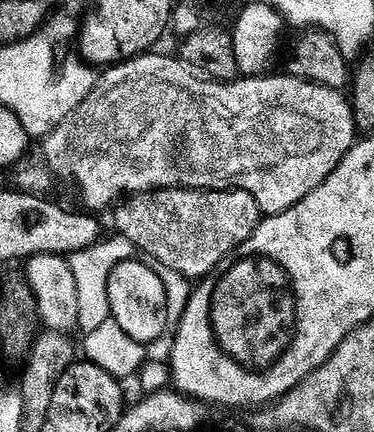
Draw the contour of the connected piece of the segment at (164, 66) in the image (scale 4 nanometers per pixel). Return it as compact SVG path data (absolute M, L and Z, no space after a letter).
M147 53L144 55L137 56L133 59L125 60L121 63L113 64L101 72L100 78L97 80L95 87L92 89L89 97L83 101L80 106L71 113L70 117L64 120L57 128L54 129L49 135L41 140L42 145L42 159L46 163L30 163L27 167L25 165L17 168L18 172L18 184L16 184L17 190L20 192L31 192L31 193L46 193L46 190L50 187L50 171L54 175L59 175L62 179L71 179L72 182L78 186L78 191L82 194L82 199L86 202L85 210L90 213L101 213L105 207L113 208L119 201L125 200L127 197L133 197L135 195L145 195L148 191L166 191L170 187L188 187L192 191L233 191L235 189L239 191L246 191L255 201L258 202L259 212L263 216L268 215L279 215L284 213L288 209L292 209L300 201L304 201L304 197L308 197L326 180L331 173L340 165L340 161L345 155L354 148L356 142L356 126L354 121L354 108L351 100L346 99L342 96L341 90L333 87L325 87L324 85L316 85L315 83L309 83L303 79L295 79L293 75L289 73L281 73L282 75L272 75L273 73L266 73L261 77L245 78L239 77L233 81L207 81L205 78L199 77L191 68L187 67L182 62L181 58L175 57L174 59L170 55L158 55L159 53Z

